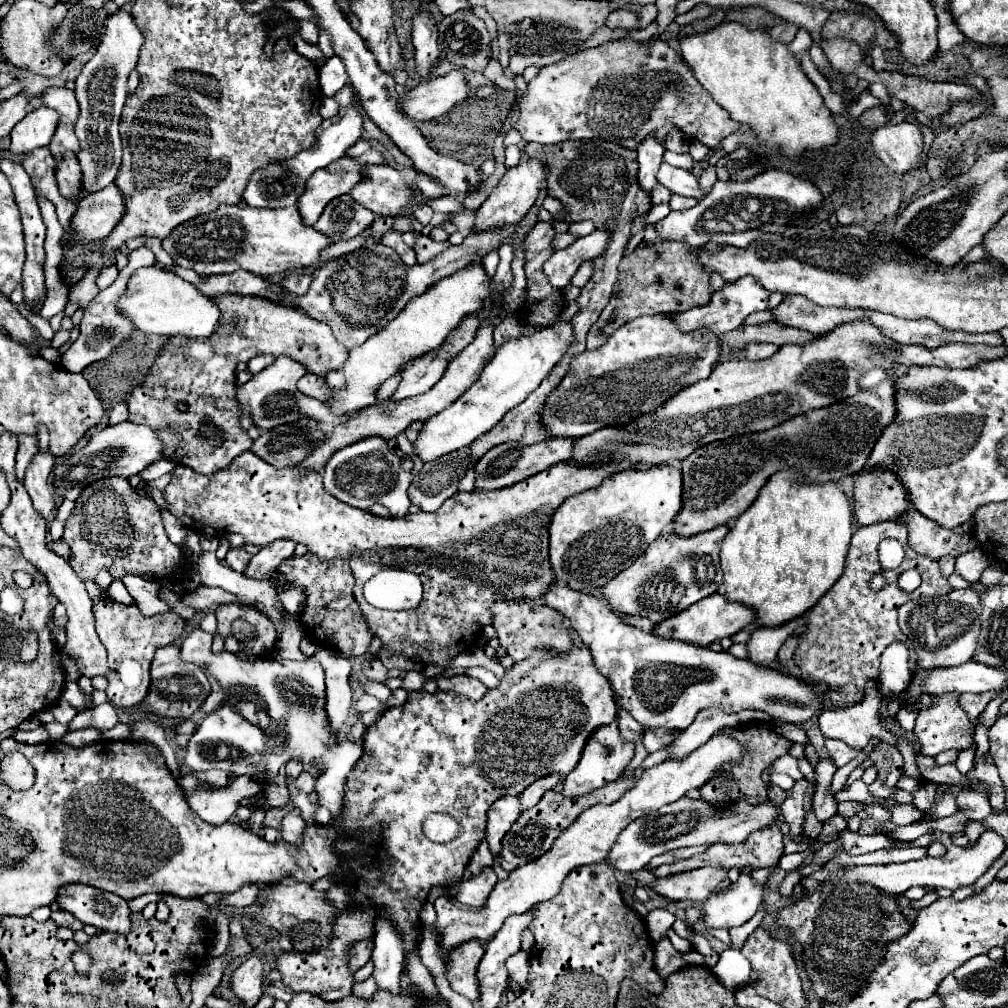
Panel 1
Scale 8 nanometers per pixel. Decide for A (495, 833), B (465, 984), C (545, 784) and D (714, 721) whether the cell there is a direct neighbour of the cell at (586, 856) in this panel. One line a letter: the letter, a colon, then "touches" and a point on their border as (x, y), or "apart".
A: apart
B: touches (460, 944)
C: apart
D: touches (693, 749)

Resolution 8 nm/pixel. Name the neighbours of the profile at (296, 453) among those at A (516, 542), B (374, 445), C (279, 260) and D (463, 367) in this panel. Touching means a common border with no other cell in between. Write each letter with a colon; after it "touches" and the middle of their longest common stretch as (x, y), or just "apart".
A: touches (268, 462)
B: apart
C: apart
D: touches (310, 452)

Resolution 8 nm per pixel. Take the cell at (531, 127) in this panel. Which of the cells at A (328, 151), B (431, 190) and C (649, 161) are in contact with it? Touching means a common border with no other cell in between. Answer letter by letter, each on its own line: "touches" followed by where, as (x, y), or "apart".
A: apart
B: apart
C: touches (647, 135)

